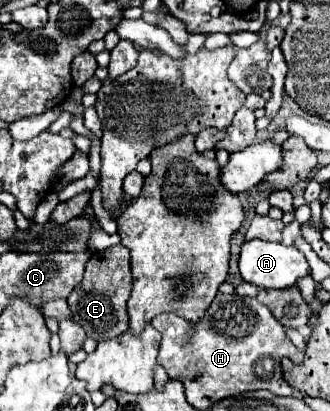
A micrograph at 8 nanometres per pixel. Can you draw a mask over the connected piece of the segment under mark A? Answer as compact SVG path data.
M261 239L245 241L239 253L239 273L243 281L253 283L263 289L285 289L297 285L297 279L309 275L309 263L303 253L295 247L285 247L283 243L269 243Z

